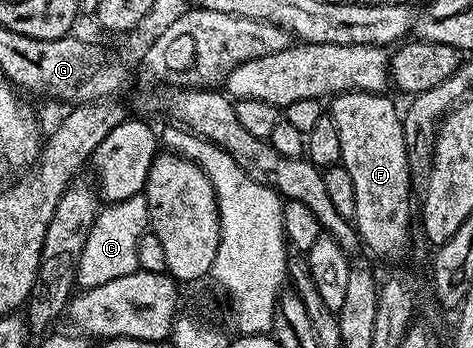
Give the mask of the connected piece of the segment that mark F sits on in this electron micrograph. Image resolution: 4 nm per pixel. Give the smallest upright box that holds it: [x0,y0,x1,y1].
[329,91,413,259]

